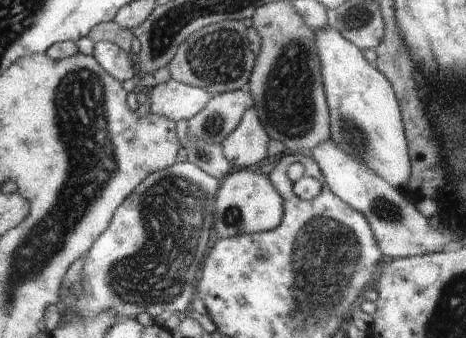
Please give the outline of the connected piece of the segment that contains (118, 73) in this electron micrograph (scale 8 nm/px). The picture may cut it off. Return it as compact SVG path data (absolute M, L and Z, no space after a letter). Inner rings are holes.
M107 41L98 42L91 56L94 56L97 62L119 82L137 79L136 66L130 54L121 50L116 44Z

